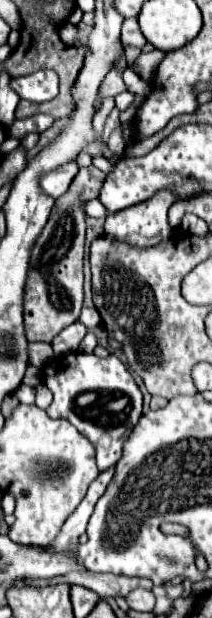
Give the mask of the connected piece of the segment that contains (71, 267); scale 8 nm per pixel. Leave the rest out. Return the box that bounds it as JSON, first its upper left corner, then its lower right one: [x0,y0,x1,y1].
[24,165,106,343]

